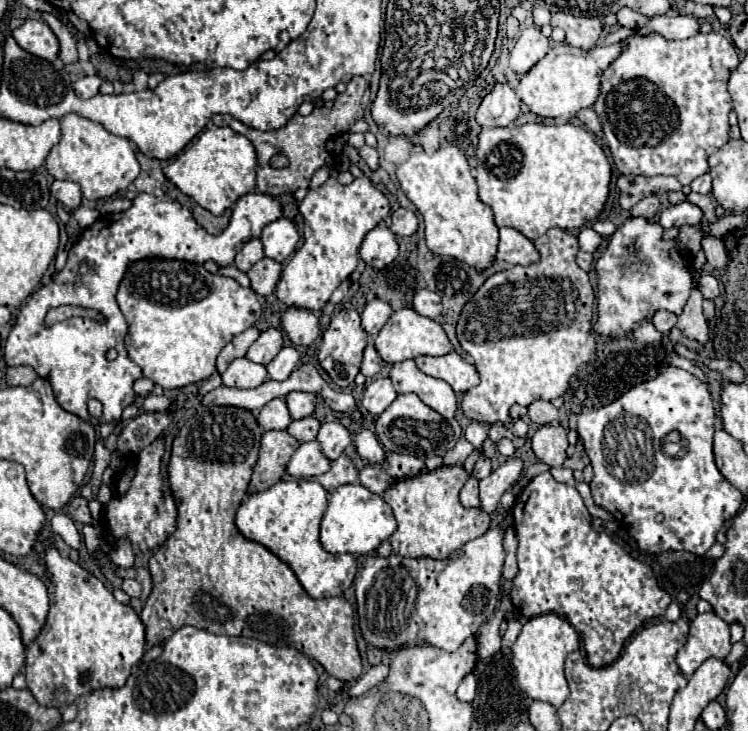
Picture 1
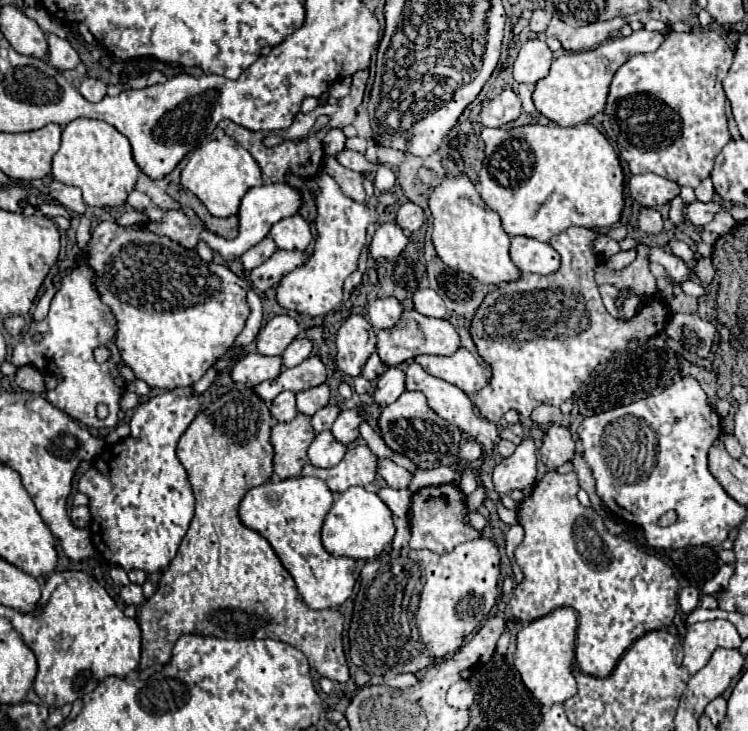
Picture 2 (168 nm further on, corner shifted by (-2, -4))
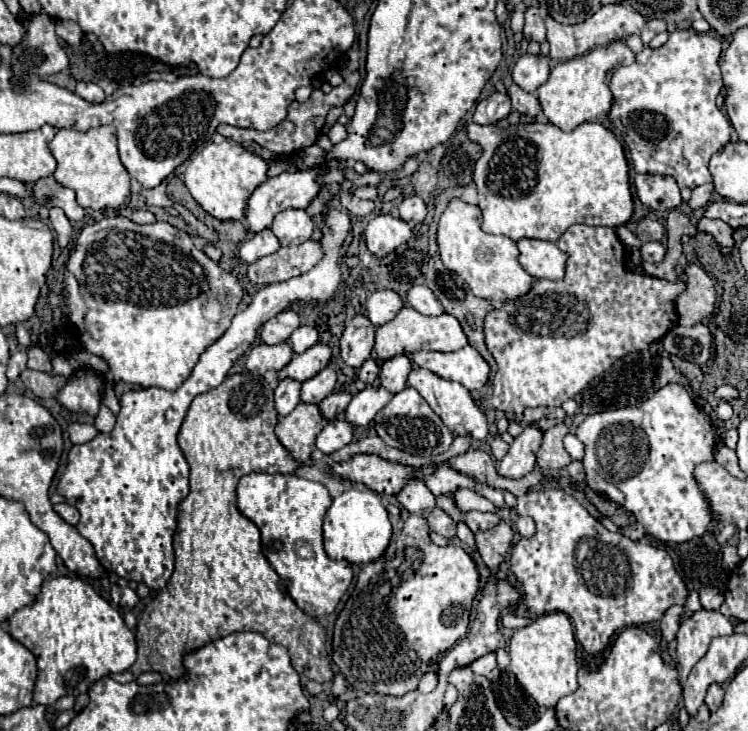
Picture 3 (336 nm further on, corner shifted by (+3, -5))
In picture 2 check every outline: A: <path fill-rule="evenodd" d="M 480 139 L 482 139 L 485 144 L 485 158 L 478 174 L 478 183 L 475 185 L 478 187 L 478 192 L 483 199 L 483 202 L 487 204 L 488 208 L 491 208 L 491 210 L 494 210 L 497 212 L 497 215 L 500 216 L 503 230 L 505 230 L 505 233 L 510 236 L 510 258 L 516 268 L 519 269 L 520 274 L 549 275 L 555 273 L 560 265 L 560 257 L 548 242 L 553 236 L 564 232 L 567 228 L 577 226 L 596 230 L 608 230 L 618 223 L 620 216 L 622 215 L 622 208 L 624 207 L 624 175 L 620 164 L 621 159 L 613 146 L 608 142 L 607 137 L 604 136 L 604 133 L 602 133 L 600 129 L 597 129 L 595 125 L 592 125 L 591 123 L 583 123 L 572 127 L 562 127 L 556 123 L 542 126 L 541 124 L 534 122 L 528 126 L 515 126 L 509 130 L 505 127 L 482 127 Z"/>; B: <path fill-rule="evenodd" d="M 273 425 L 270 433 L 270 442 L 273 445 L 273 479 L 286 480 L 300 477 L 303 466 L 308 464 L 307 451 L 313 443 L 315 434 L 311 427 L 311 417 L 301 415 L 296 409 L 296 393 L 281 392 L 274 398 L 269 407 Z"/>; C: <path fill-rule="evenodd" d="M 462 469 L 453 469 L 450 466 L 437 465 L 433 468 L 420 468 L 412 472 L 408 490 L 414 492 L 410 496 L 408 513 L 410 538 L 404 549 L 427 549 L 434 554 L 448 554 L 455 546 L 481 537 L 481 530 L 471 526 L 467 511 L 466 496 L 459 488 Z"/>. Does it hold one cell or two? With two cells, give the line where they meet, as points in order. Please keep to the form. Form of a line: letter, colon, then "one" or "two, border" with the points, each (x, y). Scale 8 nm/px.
A: two, border (510, 237), (518, 234), (527, 235), (547, 242)
B: two, border (298, 413), (287, 422), (273, 422)
C: two, border (457, 485), (450, 482), (430, 485), (420, 487), (414, 493)

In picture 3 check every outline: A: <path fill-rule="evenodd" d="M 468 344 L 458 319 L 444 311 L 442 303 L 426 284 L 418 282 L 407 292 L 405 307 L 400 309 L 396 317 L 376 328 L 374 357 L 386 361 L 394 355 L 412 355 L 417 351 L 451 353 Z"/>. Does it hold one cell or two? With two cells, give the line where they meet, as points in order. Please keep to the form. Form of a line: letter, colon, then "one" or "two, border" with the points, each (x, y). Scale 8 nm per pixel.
A: two, border (406, 303), (426, 315), (436, 315), (445, 312)

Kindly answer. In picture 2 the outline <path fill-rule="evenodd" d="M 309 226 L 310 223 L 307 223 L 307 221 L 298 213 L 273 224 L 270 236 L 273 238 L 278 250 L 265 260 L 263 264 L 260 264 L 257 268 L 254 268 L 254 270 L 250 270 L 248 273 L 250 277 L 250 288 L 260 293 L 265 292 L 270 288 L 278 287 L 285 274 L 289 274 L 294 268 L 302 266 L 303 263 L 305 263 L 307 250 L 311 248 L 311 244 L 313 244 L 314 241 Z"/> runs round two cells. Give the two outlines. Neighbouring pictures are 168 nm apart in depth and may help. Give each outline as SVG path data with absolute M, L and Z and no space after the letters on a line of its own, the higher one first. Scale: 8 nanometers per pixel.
M297 213L273 224L270 236L279 250L307 252L314 241L309 226L310 223Z
M277 250L263 264L250 270L249 286L254 291L265 292L273 287L278 287L285 274L305 263L307 252Z

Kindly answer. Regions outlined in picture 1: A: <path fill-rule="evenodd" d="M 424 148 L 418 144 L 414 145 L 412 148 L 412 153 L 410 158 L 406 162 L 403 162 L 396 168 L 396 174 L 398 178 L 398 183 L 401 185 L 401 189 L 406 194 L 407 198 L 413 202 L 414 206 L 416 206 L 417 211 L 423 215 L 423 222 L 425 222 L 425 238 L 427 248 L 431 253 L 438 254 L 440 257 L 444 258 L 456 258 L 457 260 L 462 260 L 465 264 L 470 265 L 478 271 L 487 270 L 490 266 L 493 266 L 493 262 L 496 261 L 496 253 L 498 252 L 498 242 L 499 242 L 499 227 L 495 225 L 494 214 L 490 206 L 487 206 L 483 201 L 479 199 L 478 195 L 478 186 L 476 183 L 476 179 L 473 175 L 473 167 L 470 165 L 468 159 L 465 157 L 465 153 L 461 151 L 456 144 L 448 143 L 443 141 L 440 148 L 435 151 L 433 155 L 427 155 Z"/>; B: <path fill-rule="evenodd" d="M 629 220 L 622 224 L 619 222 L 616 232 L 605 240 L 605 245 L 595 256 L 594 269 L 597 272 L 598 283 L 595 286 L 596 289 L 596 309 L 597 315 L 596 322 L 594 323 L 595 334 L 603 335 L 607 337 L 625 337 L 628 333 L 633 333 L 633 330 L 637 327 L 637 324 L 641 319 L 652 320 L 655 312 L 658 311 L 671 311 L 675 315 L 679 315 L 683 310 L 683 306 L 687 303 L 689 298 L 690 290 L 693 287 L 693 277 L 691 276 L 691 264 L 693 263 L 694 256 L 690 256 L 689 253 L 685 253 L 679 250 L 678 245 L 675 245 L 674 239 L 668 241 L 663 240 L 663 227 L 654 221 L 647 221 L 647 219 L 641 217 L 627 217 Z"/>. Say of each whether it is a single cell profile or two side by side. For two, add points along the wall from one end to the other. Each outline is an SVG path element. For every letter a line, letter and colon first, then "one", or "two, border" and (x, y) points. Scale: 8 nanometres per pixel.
A: one
B: one

